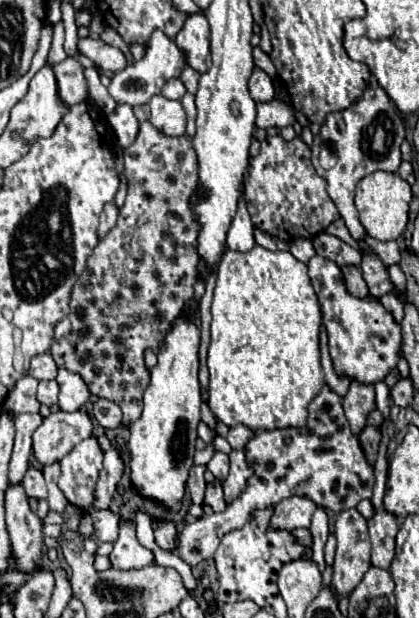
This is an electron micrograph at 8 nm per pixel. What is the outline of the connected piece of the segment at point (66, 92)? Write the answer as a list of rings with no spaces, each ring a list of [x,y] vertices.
[[[66,58],[64,62],[56,64],[54,74],[58,80],[58,94],[66,104],[74,106],[88,98],[88,84],[78,58]]]

